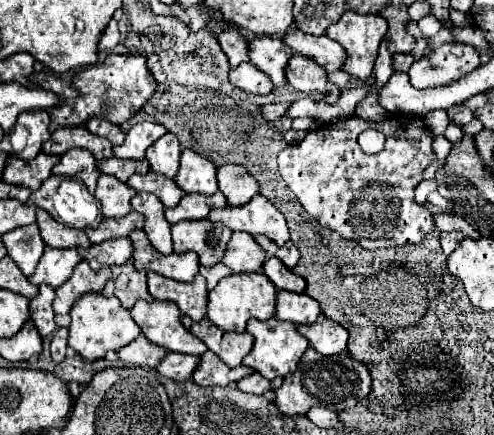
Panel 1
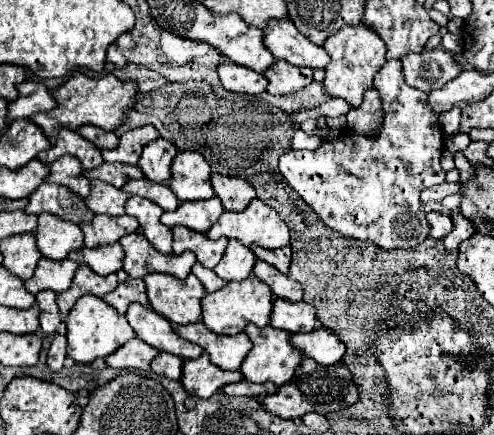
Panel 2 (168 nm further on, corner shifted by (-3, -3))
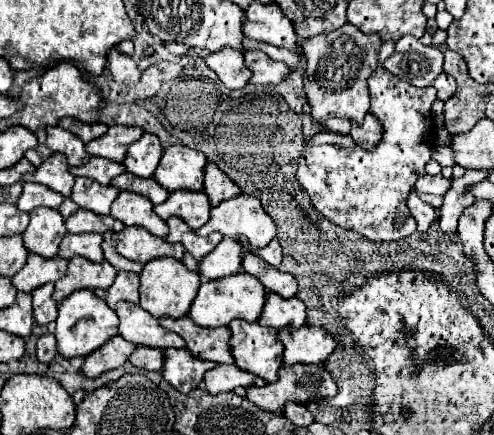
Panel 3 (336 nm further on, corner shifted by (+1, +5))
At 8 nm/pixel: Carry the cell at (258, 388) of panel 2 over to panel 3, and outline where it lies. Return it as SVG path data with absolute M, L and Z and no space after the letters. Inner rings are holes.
M216 366L212 370L206 372L204 376L204 384L206 390L212 394L220 394L220 392L228 392L228 390L236 390L240 386L252 386L256 384L258 378L250 372L244 372L236 366Z

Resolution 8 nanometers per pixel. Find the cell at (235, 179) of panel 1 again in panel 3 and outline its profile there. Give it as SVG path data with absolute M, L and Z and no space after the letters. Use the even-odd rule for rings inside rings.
M208 162L204 172L206 172L204 192L208 194L212 206L218 206L220 202L224 202L228 198L234 198L234 196L238 196L242 192L240 186L236 182L232 182L214 162Z

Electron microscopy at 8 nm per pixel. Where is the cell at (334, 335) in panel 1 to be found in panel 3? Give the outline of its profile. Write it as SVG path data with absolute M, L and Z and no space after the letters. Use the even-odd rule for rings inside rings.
M304 324L298 330L288 328L288 326L280 328L278 340L284 344L284 364L296 364L296 362L300 362L300 364L322 364L328 360L328 356L336 348L336 340L330 334L326 334L320 328L314 328L310 324Z

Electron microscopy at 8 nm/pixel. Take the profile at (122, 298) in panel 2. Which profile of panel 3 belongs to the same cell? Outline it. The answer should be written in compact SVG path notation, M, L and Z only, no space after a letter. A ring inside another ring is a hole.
M118 272L114 284L108 290L96 290L96 296L106 300L106 304L110 308L116 308L118 300L138 302L138 288L140 288L138 274L134 274L134 272Z

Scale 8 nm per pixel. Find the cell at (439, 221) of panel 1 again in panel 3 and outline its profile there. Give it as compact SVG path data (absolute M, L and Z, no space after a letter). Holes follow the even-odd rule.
M412 192L412 194L408 196L408 208L410 208L412 216L416 218L416 224L418 224L418 230L420 230L420 232L426 232L426 230L430 228L430 224L438 218L438 216L436 216L436 210L434 210L430 204L422 202L416 192Z

